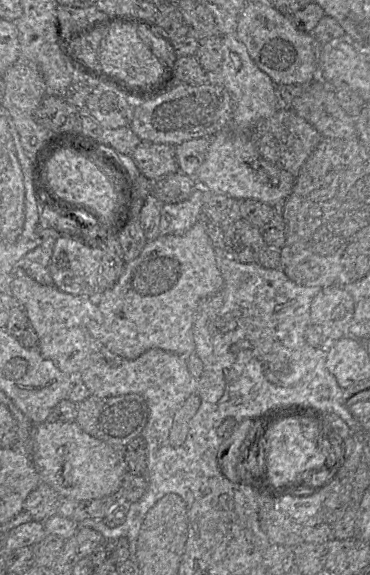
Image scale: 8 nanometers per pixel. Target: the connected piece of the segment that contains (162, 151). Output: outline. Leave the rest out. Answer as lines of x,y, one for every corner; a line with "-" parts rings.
140,142
131,154
140,173
155,182
179,171
175,146

